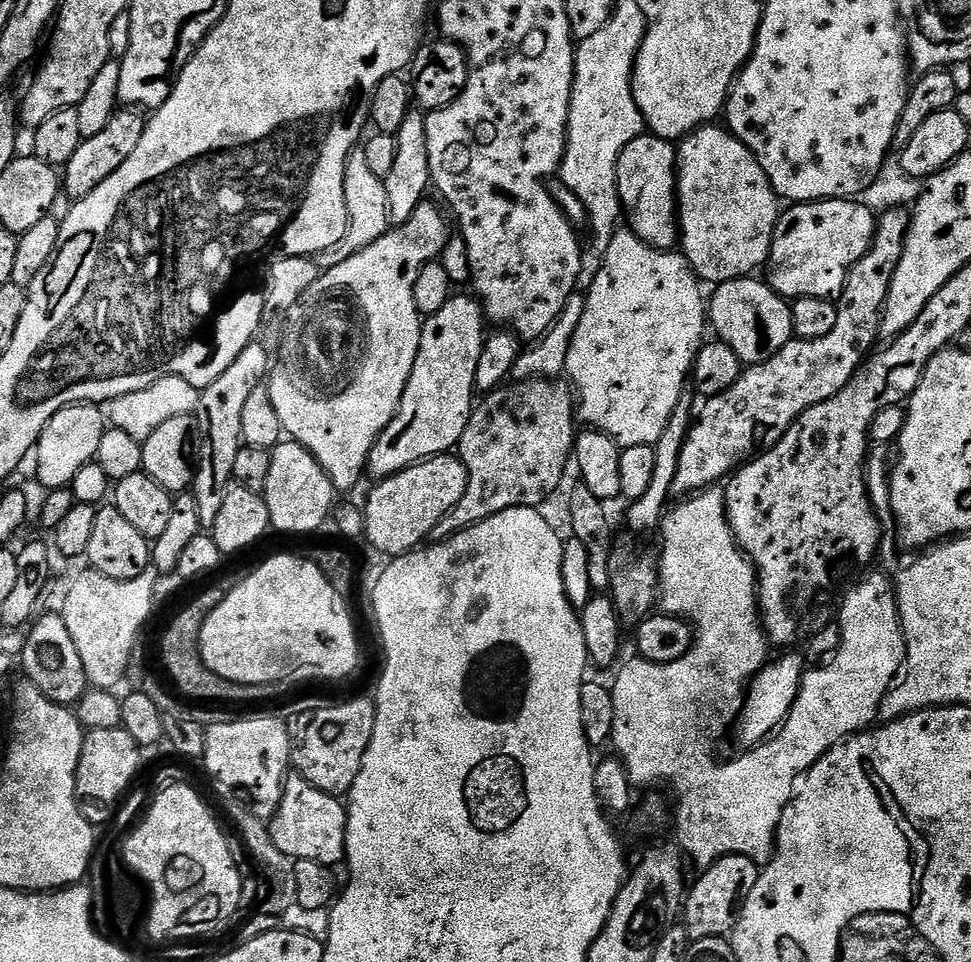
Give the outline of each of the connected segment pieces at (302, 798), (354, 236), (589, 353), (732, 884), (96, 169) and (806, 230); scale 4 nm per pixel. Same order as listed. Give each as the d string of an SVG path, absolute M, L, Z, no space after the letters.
M295 774L289 775L288 779L284 781L280 805L274 809L271 816L272 824L270 820L266 828L268 839L289 861L309 860L310 862L336 866L339 860L341 863L345 859L344 843L346 842L348 809L337 797L310 786L310 782L306 782L306 778Z
M357 146L348 153L344 189L346 190L348 229L346 234L342 234L342 242L316 253L314 257L316 266L321 270L338 266L342 262L346 262L346 258L358 254L358 250L366 250L366 246L378 242L378 238L382 238L382 234L386 234L390 227L384 178L374 174L374 170L370 170L370 162L366 158L363 147Z
M627 226L617 227L614 238L610 242L610 250L606 250L602 266L598 270L598 274L594 278L594 286L590 286L586 290L584 296L584 309L582 310L582 322L578 322L578 330L574 334L574 338L570 342L570 354L566 358L566 376L570 381L571 387L578 393L584 401L579 401L578 416L585 420L589 429L597 432L604 432L612 440L620 445L621 449L630 446L653 446L658 442L658 438L662 438L662 430L666 430L666 422L670 422L670 414L674 410L674 406L678 406L680 397L685 395L687 385L690 380L692 363L696 360L702 345L705 343L704 328L706 332L706 296L700 293L701 281L695 272L692 271L690 262L679 250L664 251L662 249L652 248L638 238Z
M722 856L699 873L696 885L687 889L682 909L682 927L688 931L689 941L702 938L731 937L738 918L750 898L750 890L758 882L761 869L745 856Z
M124 106L115 112L110 122L106 122L103 130L94 134L94 138L81 140L78 150L74 150L74 158L70 158L70 162L63 165L63 191L69 192L73 201L78 201L90 194L90 190L102 186L102 182L106 182L106 178L110 178L110 174L114 174L114 170L118 170L118 166L122 166L122 162L130 158L130 154L134 154L138 142L142 139L145 123L146 116L143 111Z
M849 198L846 200L814 200L811 202L796 202L791 206L785 207L780 214L780 221L776 224L774 230L774 238L772 239L772 253L768 256L768 263L766 265L766 283L770 285L779 296L783 296L785 300L791 302L798 298L826 298L827 300L835 301L837 297L843 293L844 283L850 274L850 270L858 263L858 261L867 254L872 245L872 239L876 237L876 221L878 219L877 213L871 212L866 205L860 204L859 199Z

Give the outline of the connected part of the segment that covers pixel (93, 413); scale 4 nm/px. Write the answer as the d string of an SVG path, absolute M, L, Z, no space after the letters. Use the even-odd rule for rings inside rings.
M95 403L72 404L69 408L58 410L58 414L54 414L54 418L50 418L50 422L42 430L40 441L34 449L35 479L40 480L48 489L69 487L74 474L78 474L82 466L95 461L98 442L102 442L104 431L104 413Z

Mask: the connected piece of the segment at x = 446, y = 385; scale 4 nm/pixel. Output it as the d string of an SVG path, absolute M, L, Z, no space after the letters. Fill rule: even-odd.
M452 295L446 302L446 306L442 306L442 310L438 310L438 314L427 317L423 321L418 358L414 358L414 370L410 370L406 390L400 399L400 409L394 414L390 426L386 426L386 430L382 430L382 434L376 439L368 455L366 472L369 477L373 476L371 478L373 481L385 480L387 476L393 476L402 470L421 464L431 456L443 456L451 453L459 445L474 411L472 396L474 397L476 375L478 374L478 358L482 358L486 339L484 309L475 295L467 295Z

